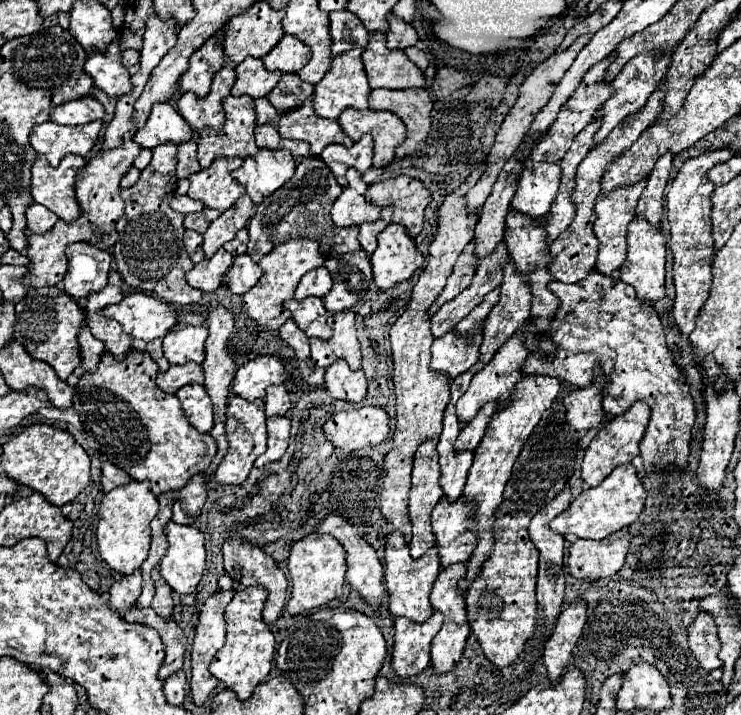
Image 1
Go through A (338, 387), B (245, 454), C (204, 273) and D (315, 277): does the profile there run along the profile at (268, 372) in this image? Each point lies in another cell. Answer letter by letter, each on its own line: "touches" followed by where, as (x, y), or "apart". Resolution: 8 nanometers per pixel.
A: apart
B: touches (245, 398)
C: apart
D: apart

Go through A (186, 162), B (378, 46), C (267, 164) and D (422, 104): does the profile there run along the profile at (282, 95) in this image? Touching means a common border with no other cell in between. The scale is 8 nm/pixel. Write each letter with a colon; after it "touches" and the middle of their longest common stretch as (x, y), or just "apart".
A: apart
B: apart
C: apart
D: apart

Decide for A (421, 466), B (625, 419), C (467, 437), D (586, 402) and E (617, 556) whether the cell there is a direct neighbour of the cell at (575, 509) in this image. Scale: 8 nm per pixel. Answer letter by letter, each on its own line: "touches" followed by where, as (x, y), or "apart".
A: apart
B: touches (608, 474)
C: apart
D: apart
E: touches (605, 537)

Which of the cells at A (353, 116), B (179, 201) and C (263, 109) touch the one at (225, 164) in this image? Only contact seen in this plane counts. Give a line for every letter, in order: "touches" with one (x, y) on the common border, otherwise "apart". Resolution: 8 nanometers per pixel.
A: apart
B: touches (197, 200)
C: apart

